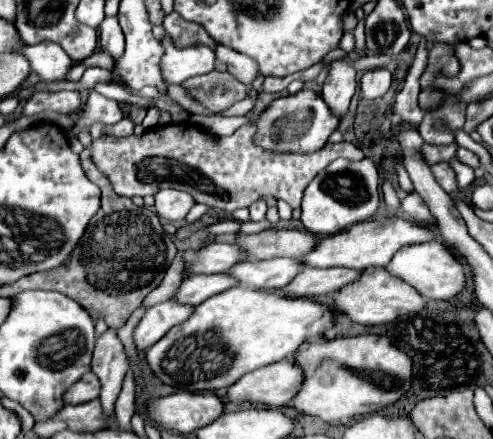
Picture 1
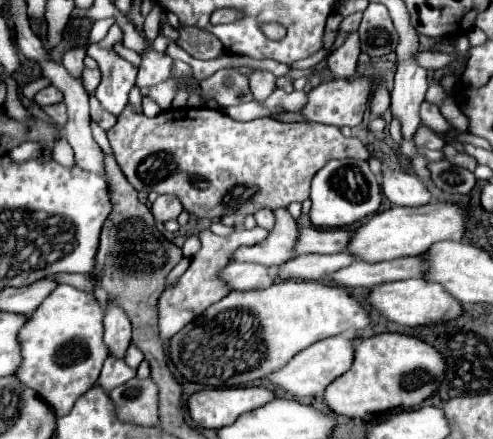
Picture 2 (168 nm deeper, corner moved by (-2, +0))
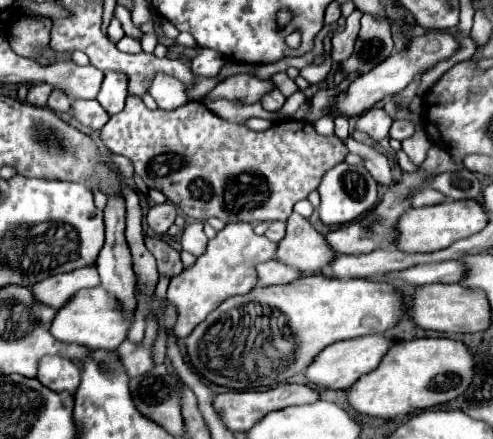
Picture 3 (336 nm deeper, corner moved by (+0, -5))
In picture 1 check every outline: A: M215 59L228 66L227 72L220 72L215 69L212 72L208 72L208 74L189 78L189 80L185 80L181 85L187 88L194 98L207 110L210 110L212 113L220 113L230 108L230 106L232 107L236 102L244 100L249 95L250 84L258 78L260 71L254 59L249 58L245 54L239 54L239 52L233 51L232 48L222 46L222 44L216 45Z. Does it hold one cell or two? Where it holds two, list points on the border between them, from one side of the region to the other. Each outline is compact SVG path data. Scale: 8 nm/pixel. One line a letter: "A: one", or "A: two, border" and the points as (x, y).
A: two, border (227, 72), (238, 80), (249, 87)

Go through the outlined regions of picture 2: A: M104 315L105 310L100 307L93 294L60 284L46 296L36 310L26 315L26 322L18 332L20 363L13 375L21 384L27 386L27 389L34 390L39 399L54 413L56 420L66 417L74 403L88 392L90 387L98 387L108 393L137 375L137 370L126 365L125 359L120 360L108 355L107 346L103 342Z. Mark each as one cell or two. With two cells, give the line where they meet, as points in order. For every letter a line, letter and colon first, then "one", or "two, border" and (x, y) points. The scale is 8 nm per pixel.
A: two, border (108, 355), (93, 383), (94, 386)

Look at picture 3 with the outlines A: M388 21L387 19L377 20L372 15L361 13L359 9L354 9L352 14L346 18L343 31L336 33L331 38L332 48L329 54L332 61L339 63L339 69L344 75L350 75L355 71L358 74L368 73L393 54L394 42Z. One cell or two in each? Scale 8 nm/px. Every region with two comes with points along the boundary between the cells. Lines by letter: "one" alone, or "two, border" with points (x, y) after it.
A: two, border (362, 13), (360, 27), (352, 51), (339, 63)

